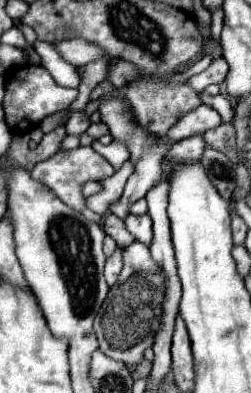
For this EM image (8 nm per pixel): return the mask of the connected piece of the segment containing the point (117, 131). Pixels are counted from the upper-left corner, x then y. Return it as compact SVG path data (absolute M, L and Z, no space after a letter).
M113 91L113 93L101 95L99 101L101 101L101 105L99 105L101 121L109 127L109 133L113 135L113 139L121 141L121 143L129 149L129 153L131 153L129 161L131 161L131 165L133 165L133 173L131 173L131 177L129 177L129 181L127 181L127 185L125 185L123 197L121 197L117 203L113 203L111 209L109 209L111 213L115 213L115 215L119 215L119 217L123 219L123 217L129 215L129 205L133 205L137 199L145 197L145 195L163 179L161 163L163 163L165 153L171 149L171 145L173 145L175 141L153 137L147 129L143 129L141 123L135 119L133 107L127 103L125 95L117 95L117 91Z

